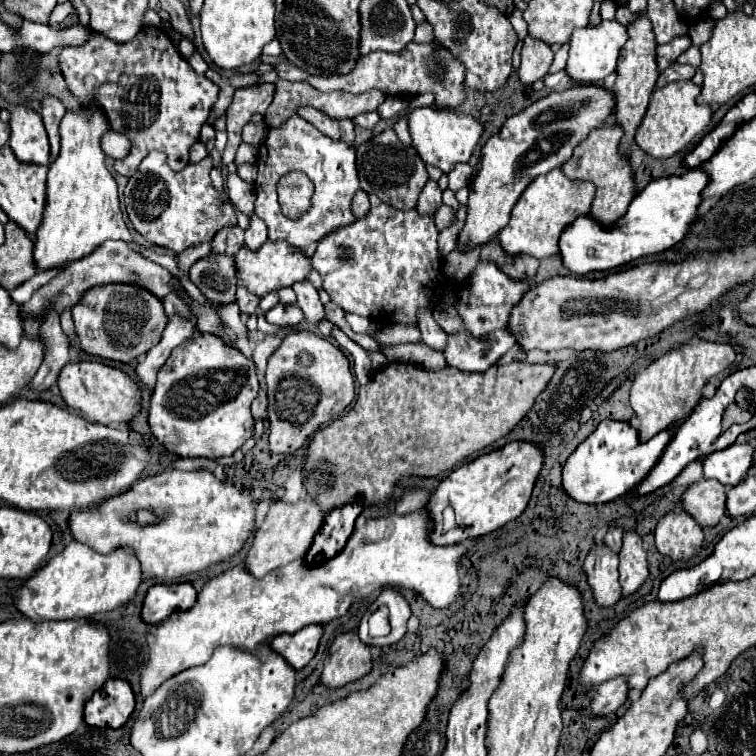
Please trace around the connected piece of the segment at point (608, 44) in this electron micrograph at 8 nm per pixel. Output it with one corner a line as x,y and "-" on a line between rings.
612,19
612,21
602,21
596,27
584,27
584,29
574,29
572,37
570,37
570,55
568,55
568,63
566,63
566,71
574,81
580,83
594,83
600,85
606,75
610,75
616,69
616,61
618,61
618,53
624,47
628,39
626,27

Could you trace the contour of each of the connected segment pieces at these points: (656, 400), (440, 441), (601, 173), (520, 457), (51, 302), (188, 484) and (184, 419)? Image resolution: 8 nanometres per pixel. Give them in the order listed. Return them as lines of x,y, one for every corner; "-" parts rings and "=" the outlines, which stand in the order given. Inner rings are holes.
694,339
680,349
658,357
650,363
636,379
630,389
630,405
636,417
642,419
638,433
640,441
648,441
656,433
668,429
670,425
684,421
700,401
700,389
708,383
710,377
730,367
736,359
736,351
728,343
714,343
706,339
=
518,361
492,365
484,373
466,373
454,367
416,371
416,365
412,363
390,363
378,369
368,385
360,387
358,399
346,415
338,417
312,437
304,463
308,497
320,503
324,511
352,503
358,495
372,503
384,503
392,497
394,485
406,475
436,477
446,469
454,469
472,453
486,449
508,435
532,409
534,399
542,393
552,375
554,365
526,365
=
616,123
594,129
586,141
574,149
574,155
562,165
562,171
570,179
584,179
592,181
596,185
596,197
590,209
590,215
596,217
600,223
610,225
618,217
626,213
630,207
630,199
636,195
636,183
634,183
634,173
632,173
632,163
626,155
620,153
620,139
624,135
624,129
=
512,441
502,449
480,455
478,459
454,469
434,489
426,507
430,517
434,519
432,541
436,545
452,545
470,537
492,533
504,523
520,517
532,497
534,483
538,479
538,473
542,471
542,461
542,449
530,445
528,441
-
446,505
452,505
456,511
458,529
454,529
452,533
442,533
442,511
=
106,241
98,249
94,249
88,257
82,257
82,259
66,265
60,275
56,275
50,283
40,287
32,295
32,299
20,307
22,315
32,313
34,317
42,317
42,313
48,307
62,311
64,307
72,307
84,295
84,291
88,291
94,285
104,285
104,283
134,283
140,287
144,285
148,291
152,291
156,297
162,299
172,287
172,275
164,267
152,263
150,259
146,259
140,253
136,253
134,249
130,249
130,245
126,245
124,241
=
174,469
148,479
140,479
126,493
110,497
100,507
94,507
90,511
74,511
70,515
70,529
76,541
86,543
98,553
110,553
116,547
132,547
142,563
142,571
146,577
174,581
178,577
204,571
236,555
246,545
248,537
252,537
256,531
258,503
260,501
252,495
252,491
246,491
244,487
236,487
234,483
226,483
224,479
218,479
210,471
-
138,511
150,511
156,517
156,521
144,525
138,523
136,517
=
198,333
190,341
178,345
166,365
160,369
150,401
150,429
170,453
176,453
180,457
220,459
232,455
248,439
254,437
254,417
250,411
250,403
256,399
258,389
258,375
250,357
246,357
232,345
222,345
222,341
218,341
218,337
214,335

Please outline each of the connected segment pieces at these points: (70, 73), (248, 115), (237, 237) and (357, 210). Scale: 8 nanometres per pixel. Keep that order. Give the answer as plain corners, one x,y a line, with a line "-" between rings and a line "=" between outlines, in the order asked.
142,27
134,41
116,43
104,33
90,29
86,43
64,47
58,59
66,83
78,101
86,105
96,99
106,111
110,127
130,139
130,153
114,163
120,175
132,175
150,151
166,153
174,171
188,163
188,149
198,141
200,127
206,123
220,89
204,75
194,73
166,31
=
262,83
262,85
252,85
252,87
242,87
236,89
234,99
226,111
226,133
228,133
228,143
222,153
224,165
234,163
234,155
238,145
242,143
242,127
252,119
254,113
266,113
270,107
270,101
274,99
274,85
272,83
=
238,225
226,227
218,231
212,239
212,253
224,253
224,255
234,255
244,241
244,231
=
358,189
358,193
354,195
354,201
352,201
352,213
354,213
356,217
364,217
364,215
368,213
368,209
370,209
368,193
362,191
362,189

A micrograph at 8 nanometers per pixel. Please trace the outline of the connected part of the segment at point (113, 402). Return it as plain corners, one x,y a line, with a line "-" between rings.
80,361
68,363
58,375
60,395
68,407
78,409
86,419
98,421
104,425
124,423
128,425
142,409
142,387
136,379
124,373
118,367
110,367
98,361

